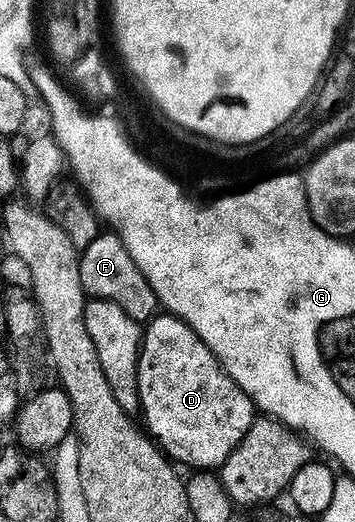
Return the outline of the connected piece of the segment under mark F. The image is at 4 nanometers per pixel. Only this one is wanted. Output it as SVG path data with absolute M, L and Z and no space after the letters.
M102 232L89 246L80 251L80 275L82 288L89 299L110 300L126 312L134 321L147 324L158 313L156 292L142 274L134 256L130 254L123 239L115 232Z

